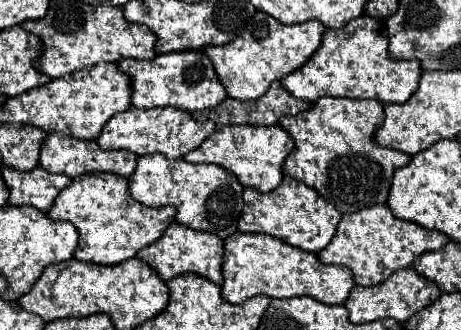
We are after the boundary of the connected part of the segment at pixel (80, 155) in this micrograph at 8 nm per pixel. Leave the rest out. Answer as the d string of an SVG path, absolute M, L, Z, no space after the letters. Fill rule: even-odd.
M50 134L40 152L40 166L52 174L64 174L68 178L76 178L88 172L108 172L108 174L118 174L128 178L134 168L136 168L136 154L128 150L100 150L96 140L76 140L66 134Z

